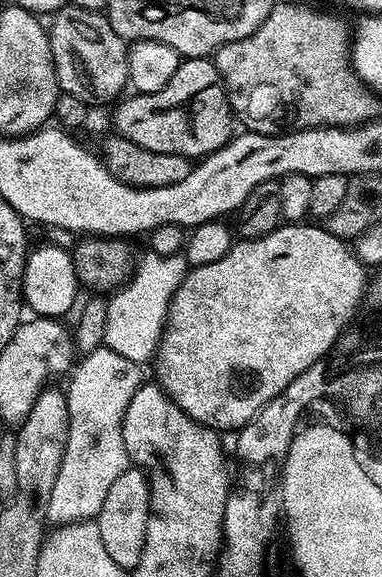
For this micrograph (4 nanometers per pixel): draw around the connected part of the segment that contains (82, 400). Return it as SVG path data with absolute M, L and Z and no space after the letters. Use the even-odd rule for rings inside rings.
M105 345L87 352L84 360L75 369L70 385L66 387L68 396L66 453L63 454L62 468L58 471L58 478L54 483L50 503L47 506L47 519L51 526L71 526L95 520L106 501L107 494L110 493L111 485L114 485L118 477L130 466L125 441L122 438L122 425L131 398L143 384L142 371L143 368L138 363L126 359L120 352Z

